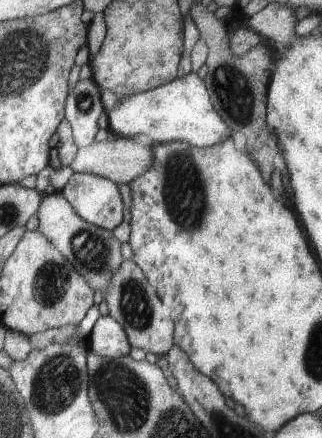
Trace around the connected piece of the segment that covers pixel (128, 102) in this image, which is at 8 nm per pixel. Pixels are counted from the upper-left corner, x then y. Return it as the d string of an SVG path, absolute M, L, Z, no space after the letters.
M197 72L148 91L121 97L119 106L107 115L109 127L123 137L146 134L154 144L182 140L196 147L210 147L229 138L231 131L226 119L215 108L206 82Z

